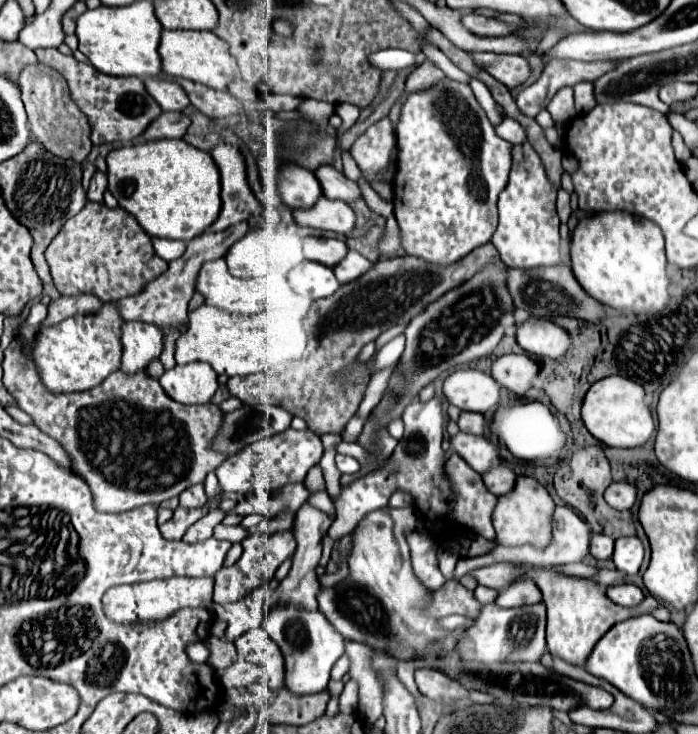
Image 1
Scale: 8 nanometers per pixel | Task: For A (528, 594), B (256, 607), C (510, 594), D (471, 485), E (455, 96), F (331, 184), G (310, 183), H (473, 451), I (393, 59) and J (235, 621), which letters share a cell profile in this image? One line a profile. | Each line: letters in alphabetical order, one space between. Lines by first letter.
A C
B J
D
E
F
G
H
I

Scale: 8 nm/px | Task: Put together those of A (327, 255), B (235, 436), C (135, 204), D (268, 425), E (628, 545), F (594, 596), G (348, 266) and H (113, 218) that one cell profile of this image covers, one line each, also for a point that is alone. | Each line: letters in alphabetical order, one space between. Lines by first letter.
A
B D
C
E
F
G
H

